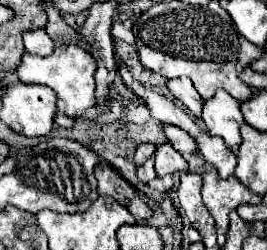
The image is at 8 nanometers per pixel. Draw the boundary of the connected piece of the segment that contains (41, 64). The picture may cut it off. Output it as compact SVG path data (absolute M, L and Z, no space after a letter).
M57 45L53 53L47 57L37 57L25 51L17 65L17 75L23 83L37 83L51 87L57 93L57 111L71 119L79 119L89 107L95 105L95 79L93 79L95 69L97 69L95 59L85 49L77 45Z

